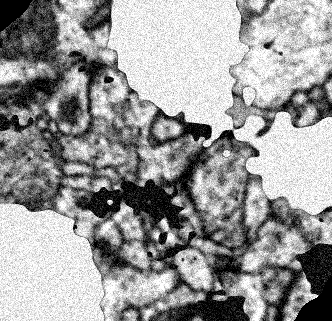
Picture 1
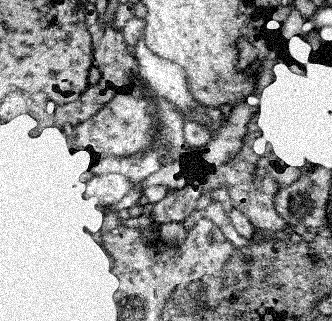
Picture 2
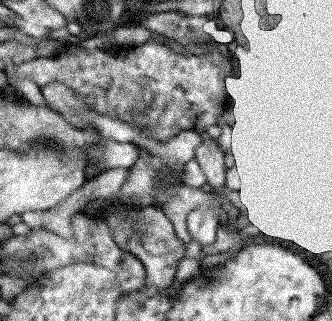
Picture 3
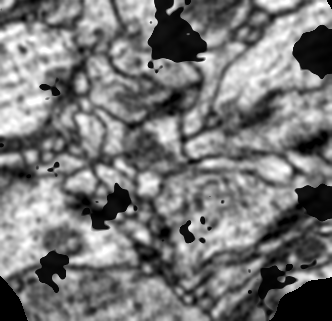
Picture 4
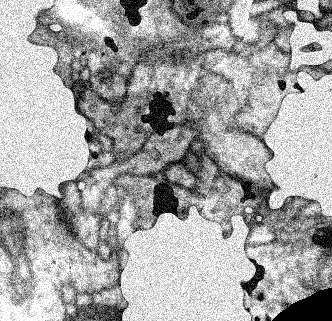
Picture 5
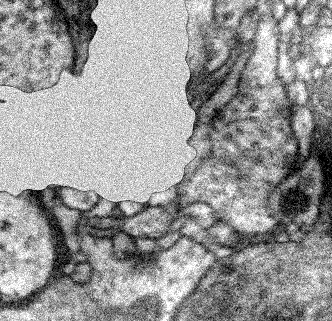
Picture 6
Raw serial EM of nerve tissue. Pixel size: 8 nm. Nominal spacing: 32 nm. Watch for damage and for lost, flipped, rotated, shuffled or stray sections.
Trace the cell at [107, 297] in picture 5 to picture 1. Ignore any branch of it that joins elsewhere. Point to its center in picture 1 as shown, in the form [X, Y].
[183, 295]

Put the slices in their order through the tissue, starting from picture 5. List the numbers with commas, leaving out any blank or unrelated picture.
5, 1, 2, 6, 3, 4

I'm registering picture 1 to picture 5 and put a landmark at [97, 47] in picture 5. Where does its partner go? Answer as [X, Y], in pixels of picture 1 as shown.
[47, 95]

